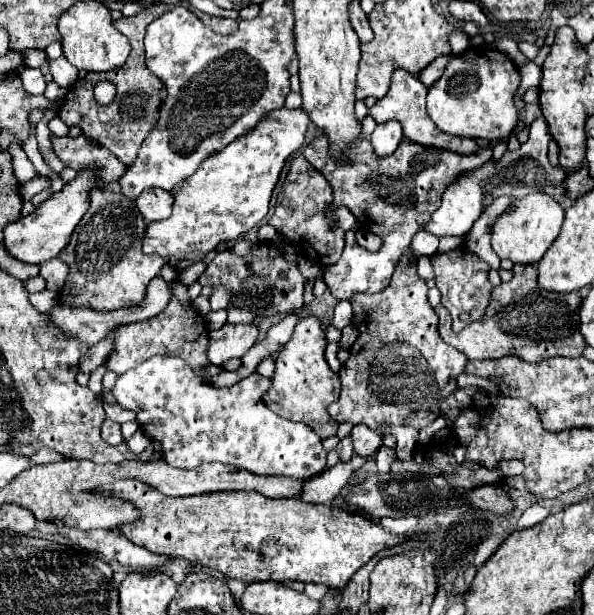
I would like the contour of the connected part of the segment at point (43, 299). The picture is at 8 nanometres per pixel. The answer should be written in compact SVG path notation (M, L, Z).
M52 291L32 293L32 295L30 295L30 303L32 303L40 313L48 313L52 307L58 305L58 295L52 293Z

